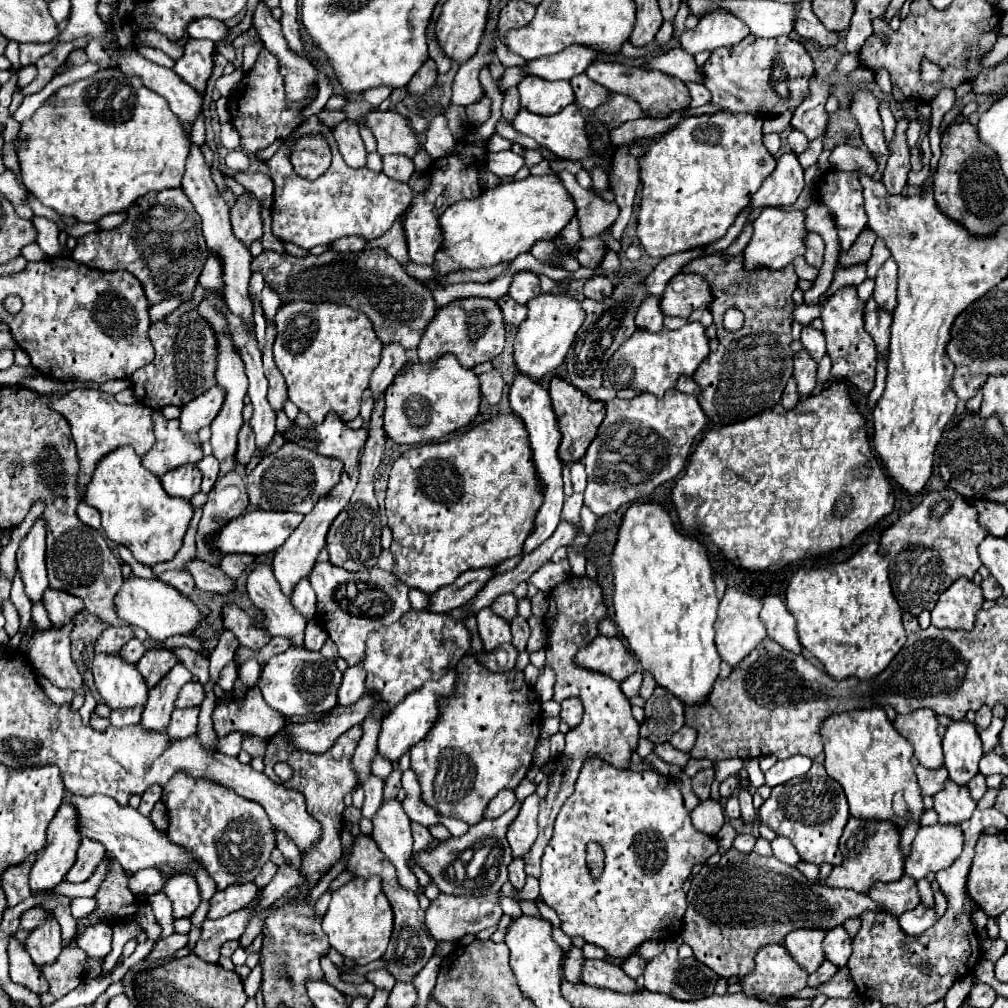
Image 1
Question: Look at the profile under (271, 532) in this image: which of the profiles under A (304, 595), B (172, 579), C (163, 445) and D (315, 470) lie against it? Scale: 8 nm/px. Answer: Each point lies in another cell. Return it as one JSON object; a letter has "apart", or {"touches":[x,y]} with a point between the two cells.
{"A":"apart","B":"apart","C":"apart","D":{"touches":[281,510]}}

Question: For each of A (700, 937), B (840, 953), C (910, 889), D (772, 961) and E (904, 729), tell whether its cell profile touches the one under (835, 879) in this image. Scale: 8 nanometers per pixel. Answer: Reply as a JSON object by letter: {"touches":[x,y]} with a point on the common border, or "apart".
{"A":{"touches":[846,888]},"B":"apart","C":{"touches":[885,883]},"D":"apart","E":"apart"}

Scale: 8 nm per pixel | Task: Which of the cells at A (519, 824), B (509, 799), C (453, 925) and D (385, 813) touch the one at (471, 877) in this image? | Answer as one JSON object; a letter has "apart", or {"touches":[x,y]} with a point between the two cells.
{"A":{"touches":[507,829]},"B":{"touches":[502,814]},"C":{"touches":[469,895]},"D":{"touches":[409,859]}}

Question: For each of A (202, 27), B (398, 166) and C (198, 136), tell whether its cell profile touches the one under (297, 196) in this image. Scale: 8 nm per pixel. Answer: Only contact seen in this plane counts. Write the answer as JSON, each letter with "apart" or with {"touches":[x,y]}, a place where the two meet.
{"A":"apart","B":{"touches":[392,178]},"C":"apart"}

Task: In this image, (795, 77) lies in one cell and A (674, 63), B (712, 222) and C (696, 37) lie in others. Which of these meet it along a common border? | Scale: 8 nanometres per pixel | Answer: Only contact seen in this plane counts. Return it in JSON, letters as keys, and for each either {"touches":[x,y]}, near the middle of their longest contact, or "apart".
{"A":{"touches":[700,73]},"B":{"touches":[744,112]},"C":{"touches":[731,45]}}

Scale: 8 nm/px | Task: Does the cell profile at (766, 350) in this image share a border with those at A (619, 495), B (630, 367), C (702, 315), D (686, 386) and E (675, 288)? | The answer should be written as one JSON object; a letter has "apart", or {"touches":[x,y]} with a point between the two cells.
{"A":{"touches":[703,411]},"B":{"touches":[700,364]},"C":{"touches":[711,314]},"D":{"touches":[697,384]},"E":{"touches":[706,283]}}

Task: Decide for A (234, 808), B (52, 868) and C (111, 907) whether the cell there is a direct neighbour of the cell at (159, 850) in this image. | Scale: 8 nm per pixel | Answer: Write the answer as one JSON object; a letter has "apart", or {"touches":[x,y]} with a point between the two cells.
{"A":{"touches":[183,847]},"B":{"touches":[76,817]},"C":{"touches":[120,865]}}

